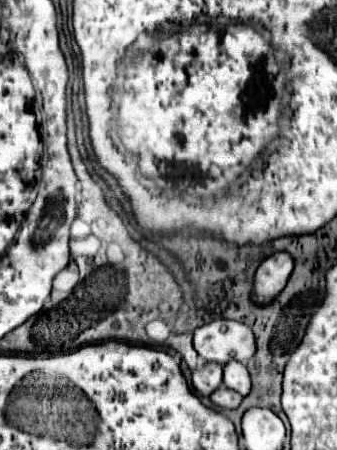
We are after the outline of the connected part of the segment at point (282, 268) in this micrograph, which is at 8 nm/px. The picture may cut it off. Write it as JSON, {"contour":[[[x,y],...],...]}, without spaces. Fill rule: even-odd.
{"contour":[[[277,251],[269,255],[255,273],[255,299],[259,303],[271,301],[287,283],[293,271],[293,255],[289,251]]]}

